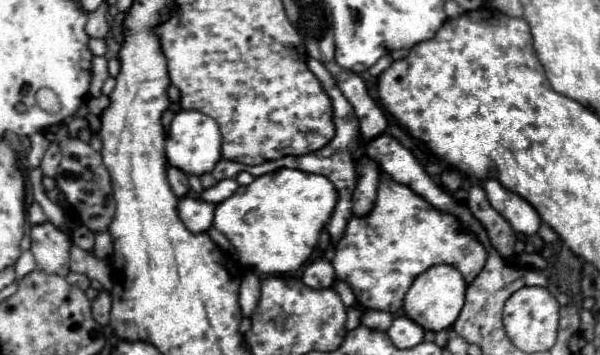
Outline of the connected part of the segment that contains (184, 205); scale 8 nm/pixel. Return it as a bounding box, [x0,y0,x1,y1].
[178,197,214,233]

